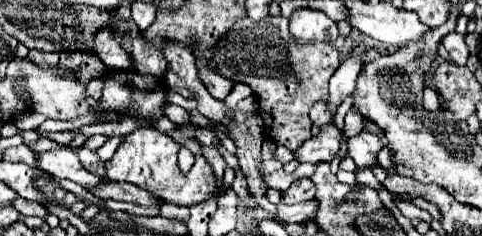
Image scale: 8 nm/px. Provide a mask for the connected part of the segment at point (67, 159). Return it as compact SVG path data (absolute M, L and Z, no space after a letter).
M69 148L37 152L37 166L55 178L67 178L81 186L97 186L97 184L105 182L103 178L97 178L91 172L87 172L81 166L77 154Z

